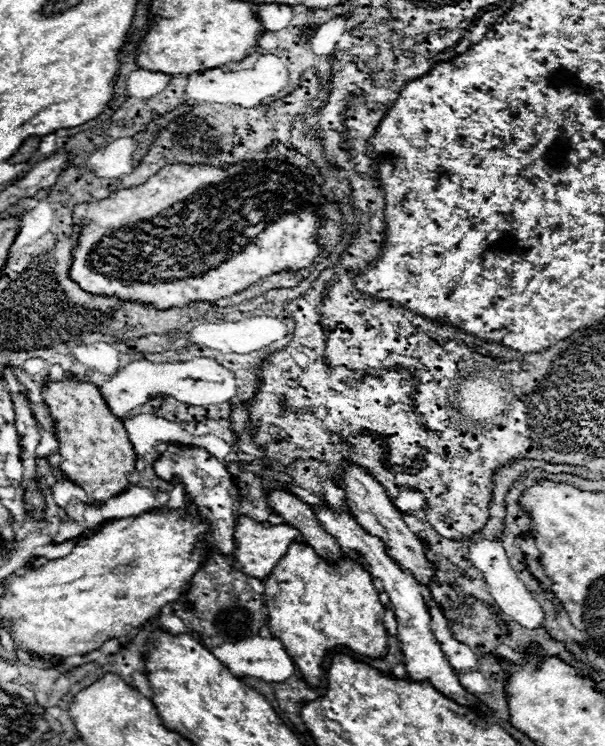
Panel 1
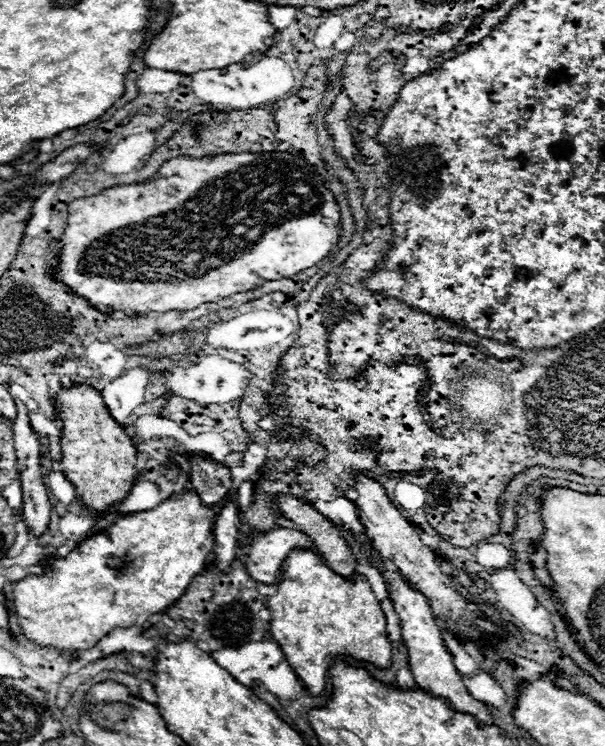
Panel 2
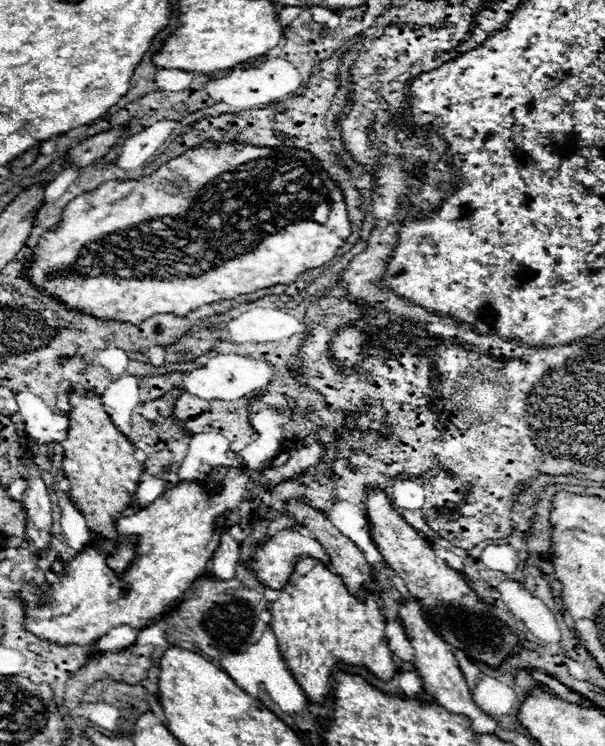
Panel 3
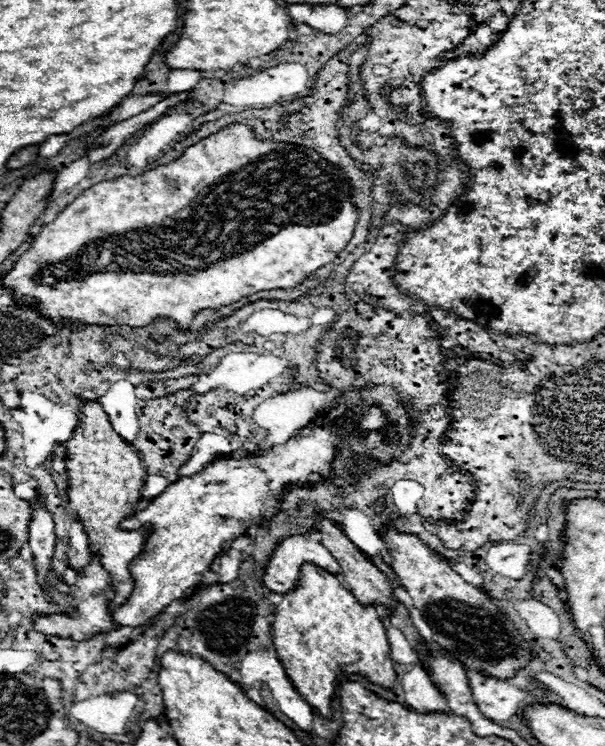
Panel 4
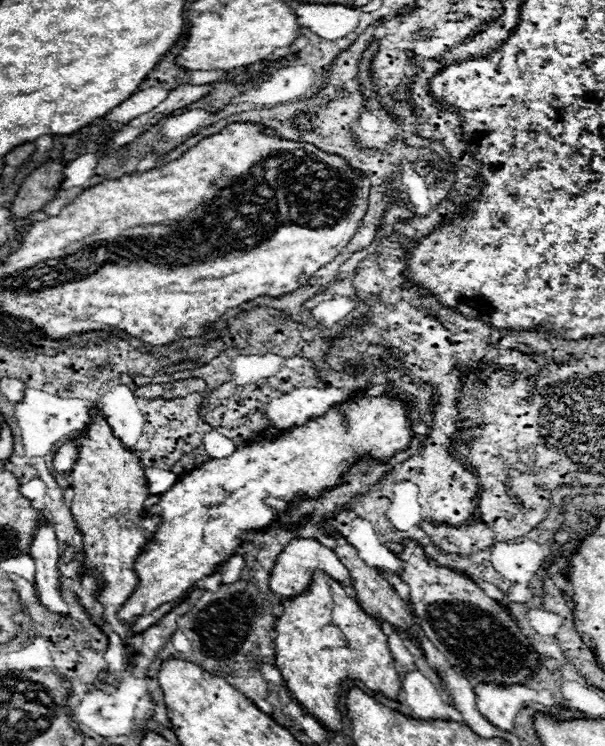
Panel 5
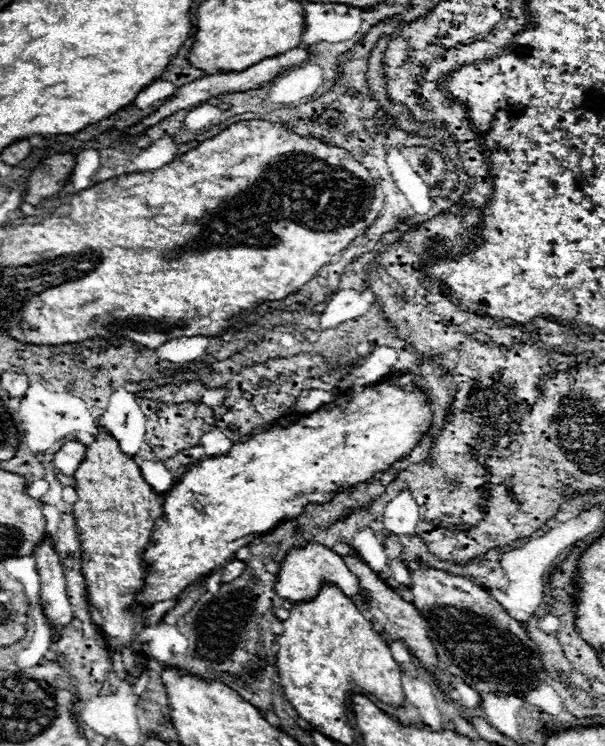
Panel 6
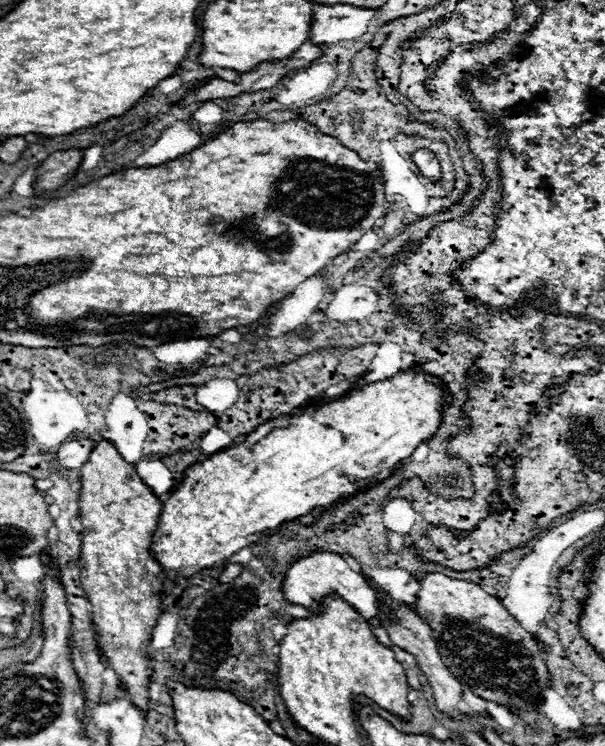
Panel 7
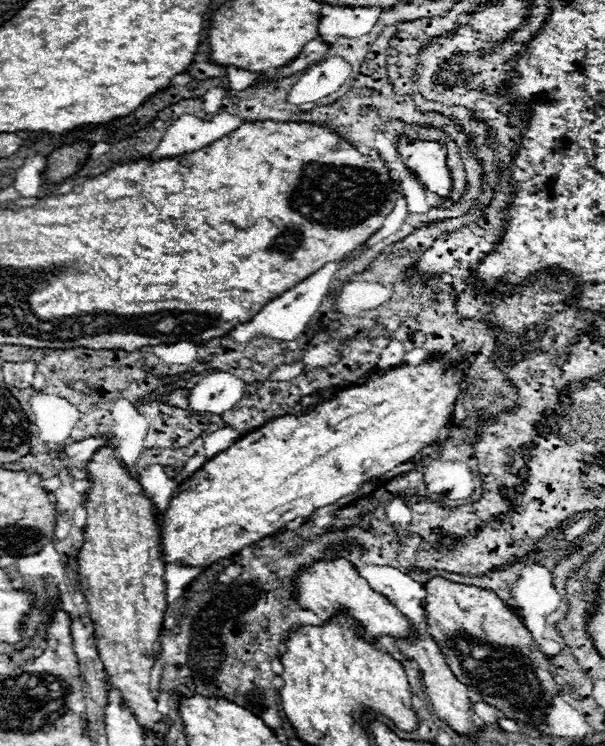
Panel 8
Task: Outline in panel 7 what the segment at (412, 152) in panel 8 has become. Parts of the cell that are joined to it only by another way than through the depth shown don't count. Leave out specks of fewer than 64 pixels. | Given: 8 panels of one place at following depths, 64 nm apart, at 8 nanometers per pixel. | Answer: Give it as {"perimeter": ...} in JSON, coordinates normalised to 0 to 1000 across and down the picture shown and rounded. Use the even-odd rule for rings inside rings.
{"perimeter":[[[691,201],[684,206],[684,217],[688,217],[688,223],[694,225],[694,231],[701,236],[707,236],[714,241],[727,239],[727,220],[724,220],[717,204],[711,204],[711,201]]]}

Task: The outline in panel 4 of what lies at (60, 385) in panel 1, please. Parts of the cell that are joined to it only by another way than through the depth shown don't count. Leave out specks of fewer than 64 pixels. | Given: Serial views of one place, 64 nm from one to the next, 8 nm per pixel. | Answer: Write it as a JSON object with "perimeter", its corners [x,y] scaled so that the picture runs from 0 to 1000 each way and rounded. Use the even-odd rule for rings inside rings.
{"perimeter":[[[136,536],[132,552],[139,555],[139,560],[132,560],[132,568],[126,571],[119,587],[106,592],[112,673],[116,681],[126,684],[129,694],[139,700],[149,737],[165,743],[169,759],[185,772],[192,799],[182,807],[182,815],[188,818],[218,796],[221,780],[212,767],[212,756],[235,740],[235,729],[241,724],[241,710],[225,710],[225,713],[195,710],[198,700],[218,692],[225,676],[235,670],[231,654],[238,649],[241,630],[235,627],[235,619],[228,609],[218,603],[218,598],[188,579],[185,568],[179,566],[179,555],[169,550],[165,539]]]}

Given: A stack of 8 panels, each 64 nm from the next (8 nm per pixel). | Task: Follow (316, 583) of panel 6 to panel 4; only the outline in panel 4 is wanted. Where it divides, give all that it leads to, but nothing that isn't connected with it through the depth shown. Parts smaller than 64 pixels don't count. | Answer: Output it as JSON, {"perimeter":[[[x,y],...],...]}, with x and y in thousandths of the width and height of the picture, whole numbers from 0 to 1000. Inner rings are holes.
{"perimeter":[[[476,718],[469,721],[450,740],[440,761],[433,780],[440,783],[443,791],[473,796],[483,791],[493,780],[496,759],[502,753],[516,753],[522,759],[532,759],[536,764],[559,769],[562,761],[552,751],[552,745],[522,724],[512,724],[506,718]]]}

